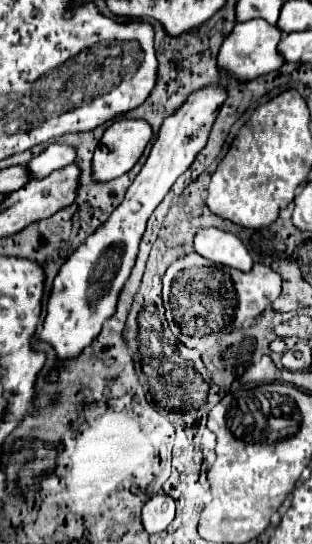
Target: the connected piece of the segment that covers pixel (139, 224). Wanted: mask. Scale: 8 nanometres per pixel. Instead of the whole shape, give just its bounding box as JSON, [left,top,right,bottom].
[39,87,227,363]

